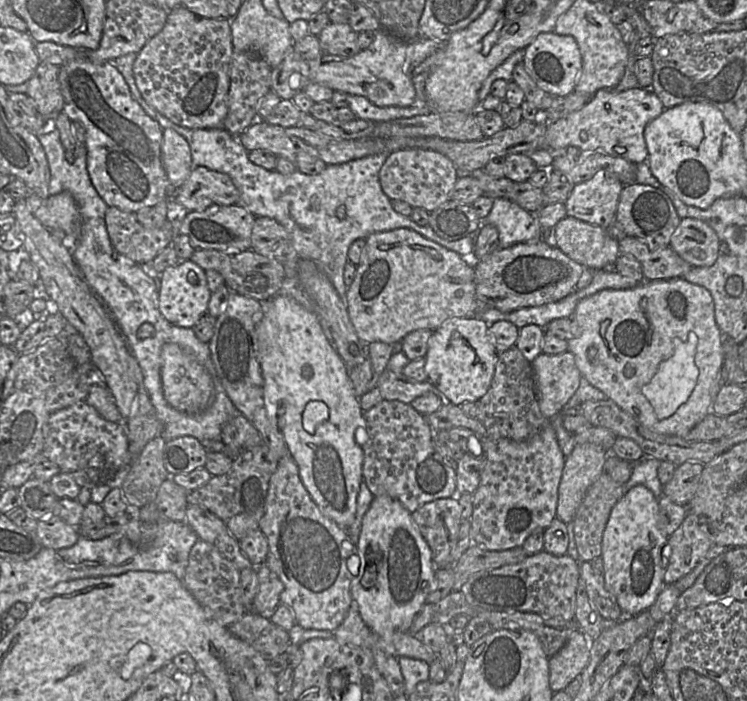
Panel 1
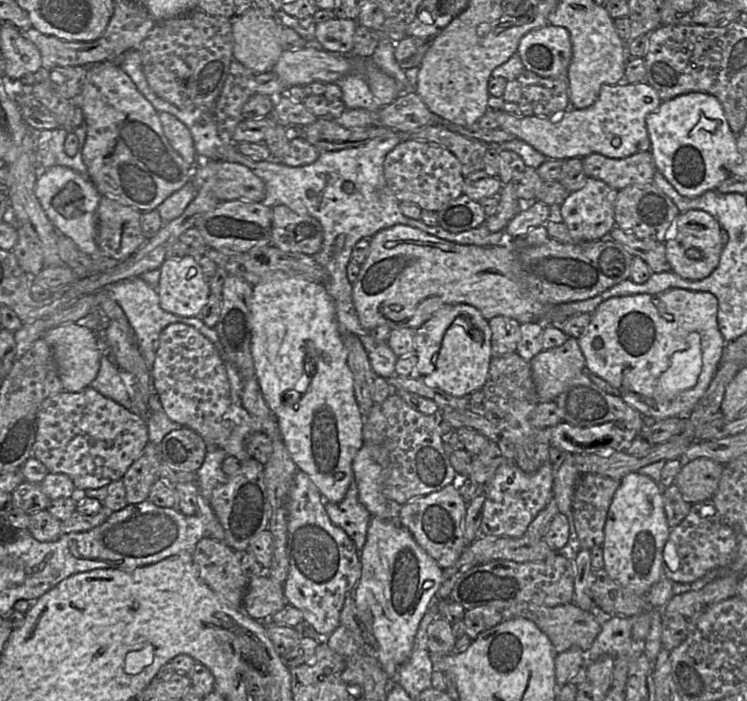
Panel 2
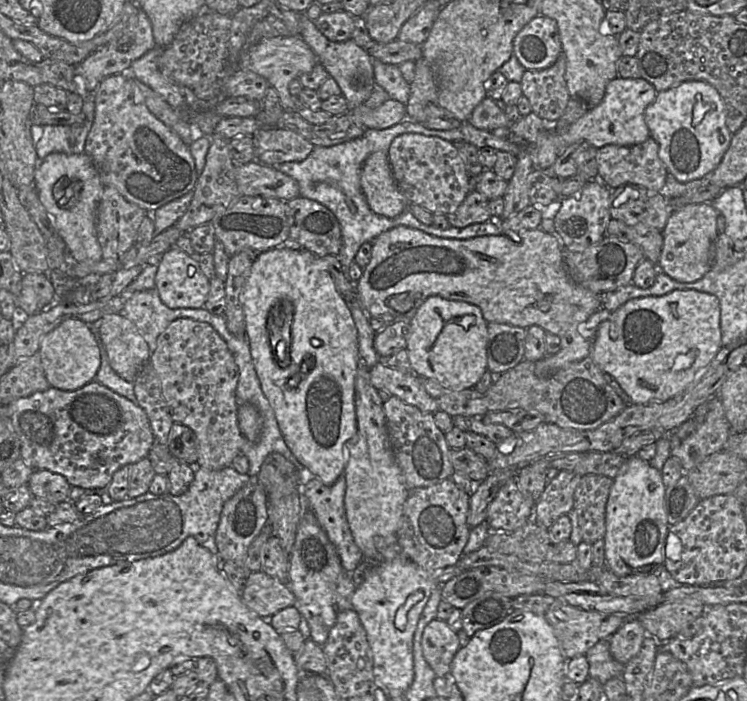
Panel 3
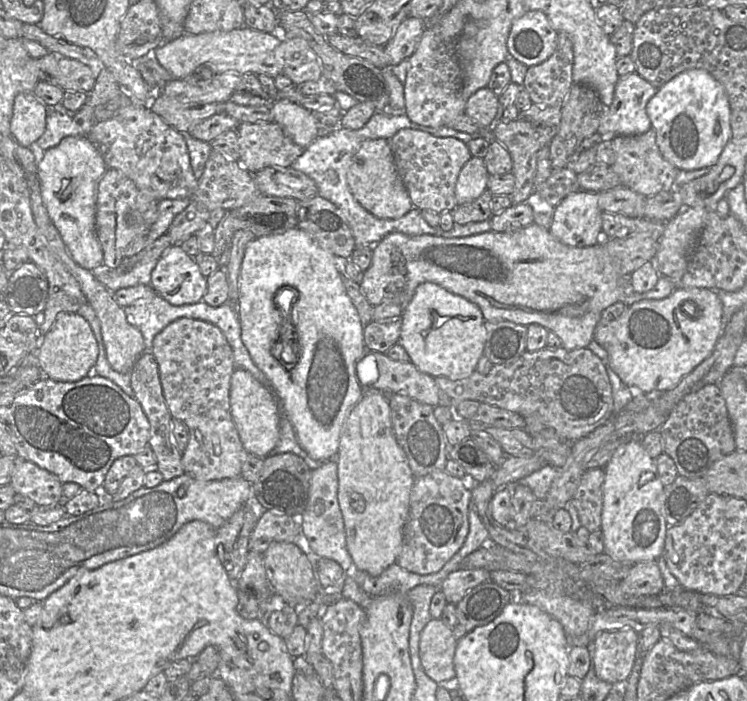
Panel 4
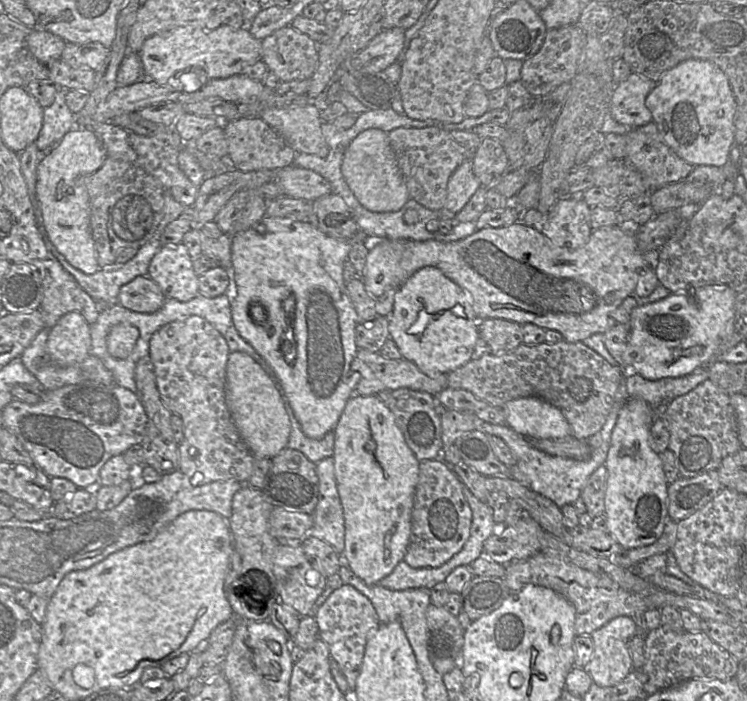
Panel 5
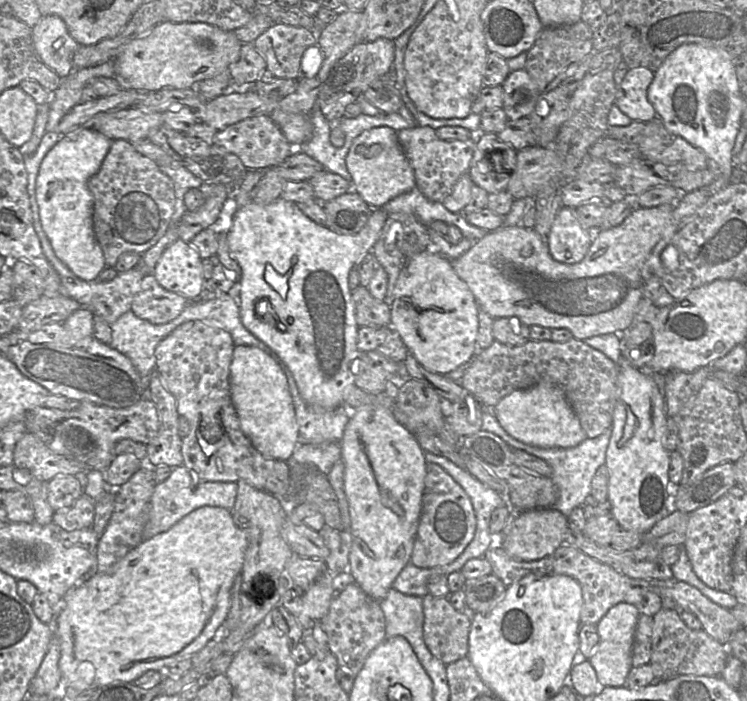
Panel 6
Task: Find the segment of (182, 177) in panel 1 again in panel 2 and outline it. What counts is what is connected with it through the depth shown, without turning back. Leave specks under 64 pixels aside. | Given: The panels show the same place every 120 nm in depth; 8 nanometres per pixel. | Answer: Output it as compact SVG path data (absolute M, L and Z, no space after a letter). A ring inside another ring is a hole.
M167 112L158 113L165 137L171 147L194 168L196 151L189 129L175 116Z

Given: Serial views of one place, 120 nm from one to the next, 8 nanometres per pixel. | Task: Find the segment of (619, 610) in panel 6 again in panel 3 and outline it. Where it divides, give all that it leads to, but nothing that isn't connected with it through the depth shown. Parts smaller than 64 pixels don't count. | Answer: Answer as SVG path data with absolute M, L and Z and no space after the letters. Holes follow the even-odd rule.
M637 617L627 619L609 638L610 653L626 665L640 651L647 632Z

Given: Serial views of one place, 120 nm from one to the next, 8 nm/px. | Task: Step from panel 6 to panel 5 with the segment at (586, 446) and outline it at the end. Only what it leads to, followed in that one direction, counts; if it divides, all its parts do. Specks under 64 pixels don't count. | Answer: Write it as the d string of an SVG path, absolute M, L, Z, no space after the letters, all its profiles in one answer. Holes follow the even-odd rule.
M626 377L619 385L615 395L615 402L604 426L596 434L589 437L586 443L591 448L590 457L586 460L552 456L542 452L531 445L529 440L513 431L508 425L491 424L480 421L479 429L486 434L501 438L516 456L516 463L510 468L511 477L530 490L550 499L559 508L566 504L573 504L581 494L581 491L589 476L604 464L610 446L613 428L617 422L619 412L630 395L626 387Z

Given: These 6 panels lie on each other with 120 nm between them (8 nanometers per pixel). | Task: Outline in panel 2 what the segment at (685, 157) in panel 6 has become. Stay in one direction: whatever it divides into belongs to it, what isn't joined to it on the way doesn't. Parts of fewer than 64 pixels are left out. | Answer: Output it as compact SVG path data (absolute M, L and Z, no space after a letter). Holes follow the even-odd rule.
M650 150L625 158L609 158L592 153L582 158L583 170L588 178L596 178L619 191L631 185L654 184L657 171Z

